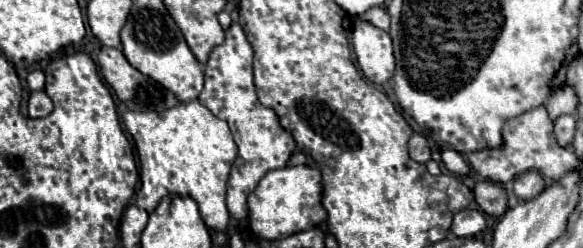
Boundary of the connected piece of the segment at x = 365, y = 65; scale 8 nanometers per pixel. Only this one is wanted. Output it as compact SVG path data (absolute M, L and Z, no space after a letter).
M356 20L352 32L352 44L358 66L362 68L368 82L384 84L394 74L392 40L388 32L372 26L370 22Z

